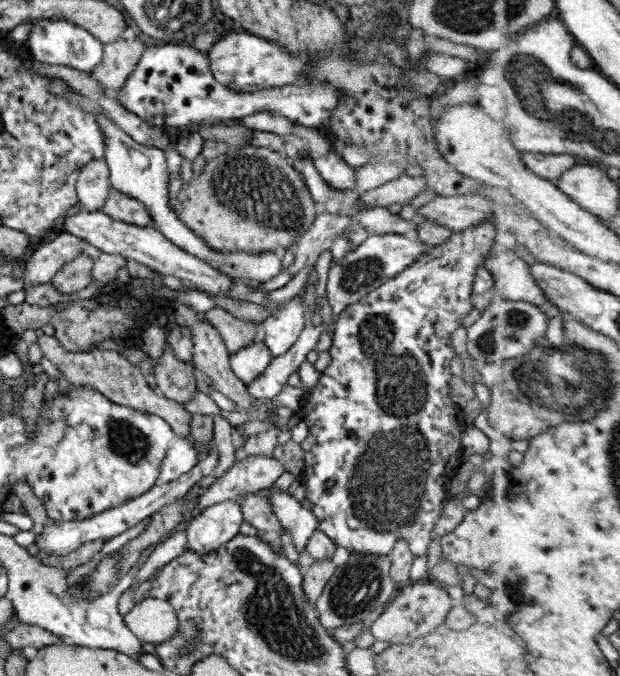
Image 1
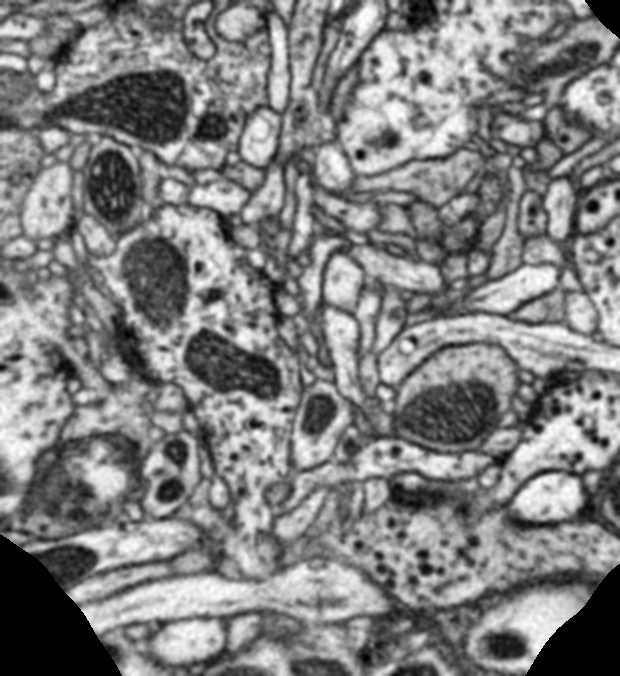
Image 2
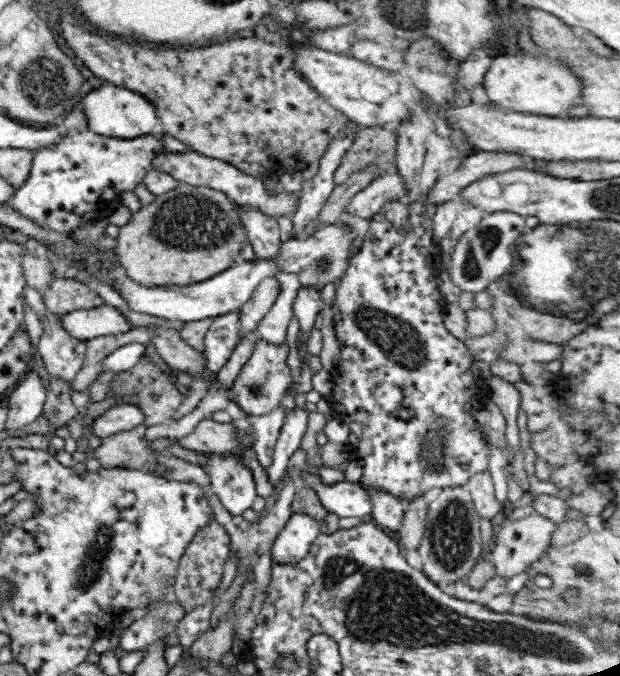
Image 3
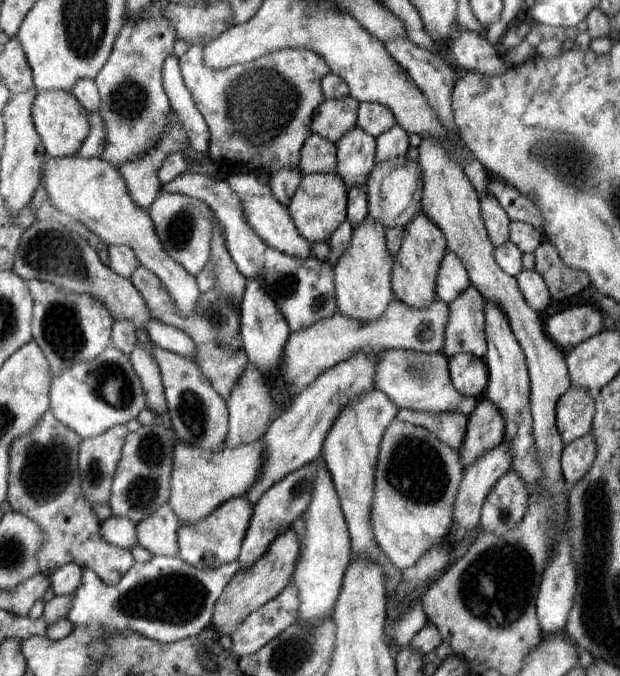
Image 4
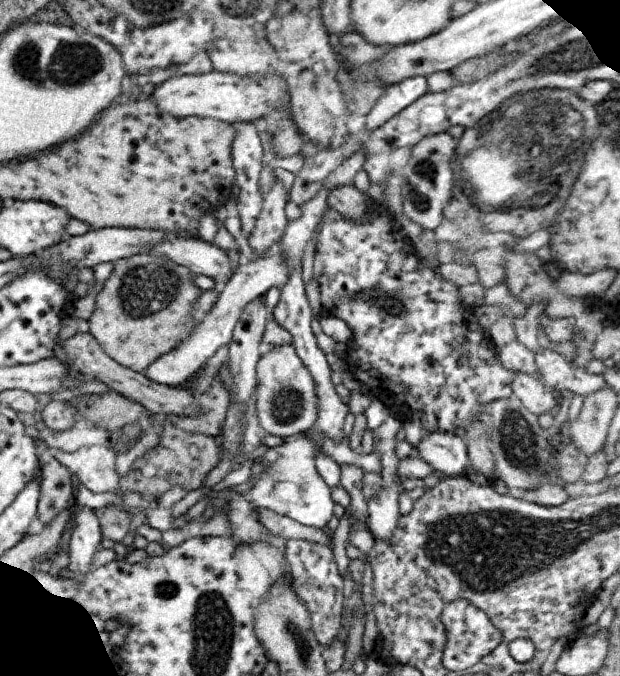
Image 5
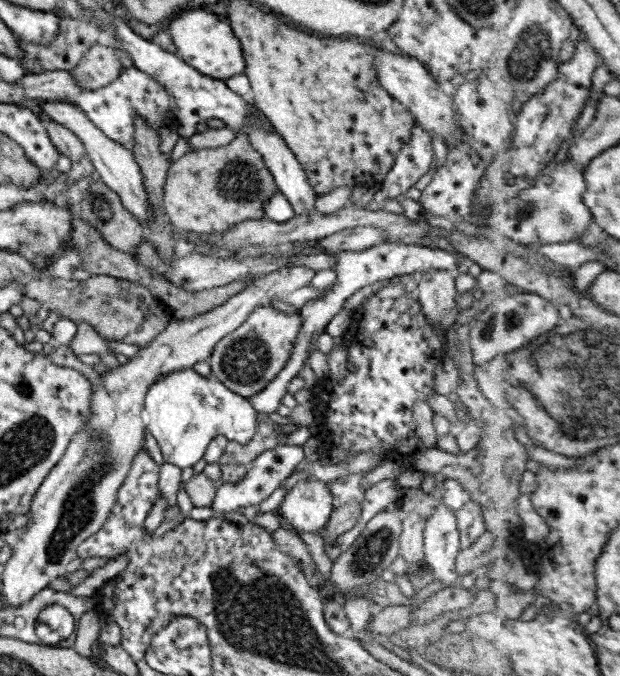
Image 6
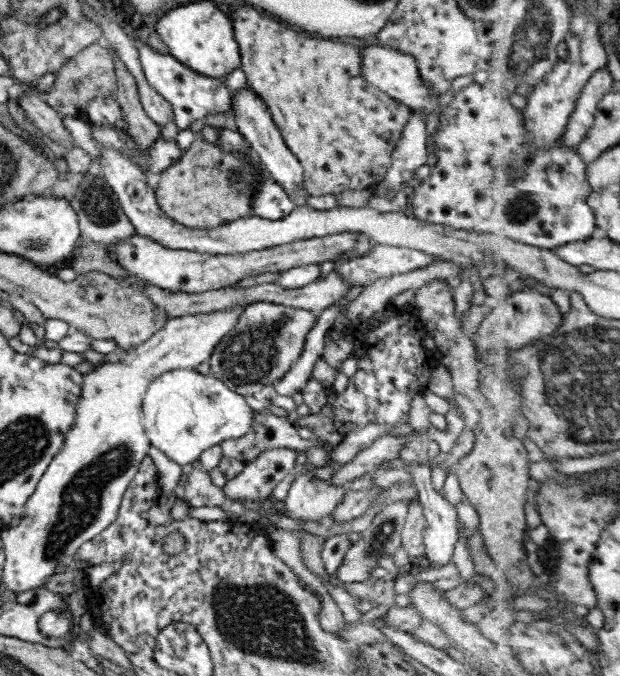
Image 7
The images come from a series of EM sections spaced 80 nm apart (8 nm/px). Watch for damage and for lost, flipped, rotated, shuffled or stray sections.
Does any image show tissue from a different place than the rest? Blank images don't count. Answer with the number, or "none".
4

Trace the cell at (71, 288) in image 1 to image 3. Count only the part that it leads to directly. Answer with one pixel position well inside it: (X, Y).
(58, 407)

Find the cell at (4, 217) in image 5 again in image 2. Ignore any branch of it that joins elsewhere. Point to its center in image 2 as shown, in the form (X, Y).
(552, 496)

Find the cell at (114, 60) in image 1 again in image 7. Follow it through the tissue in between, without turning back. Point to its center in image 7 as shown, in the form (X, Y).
(89, 74)

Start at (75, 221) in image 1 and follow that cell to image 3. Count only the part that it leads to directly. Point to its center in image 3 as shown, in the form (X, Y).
(85, 325)

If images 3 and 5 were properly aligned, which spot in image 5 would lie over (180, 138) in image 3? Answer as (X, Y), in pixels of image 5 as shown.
(104, 218)

